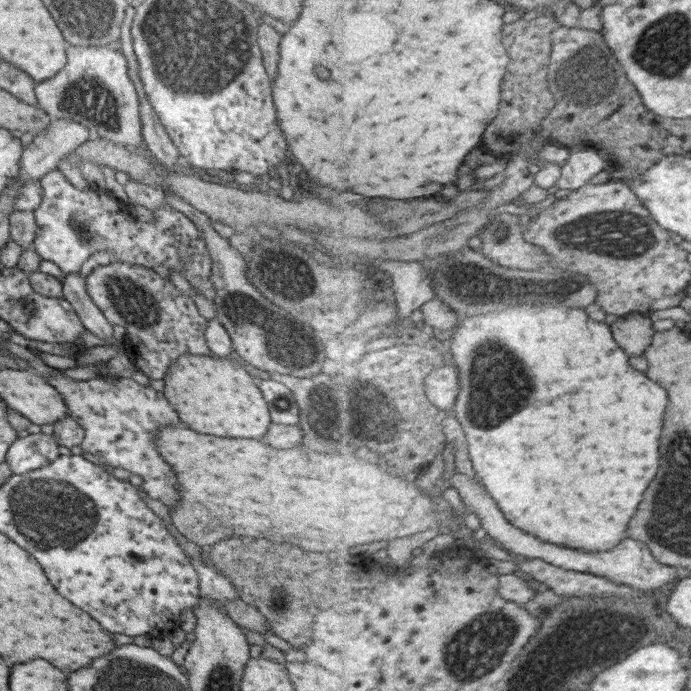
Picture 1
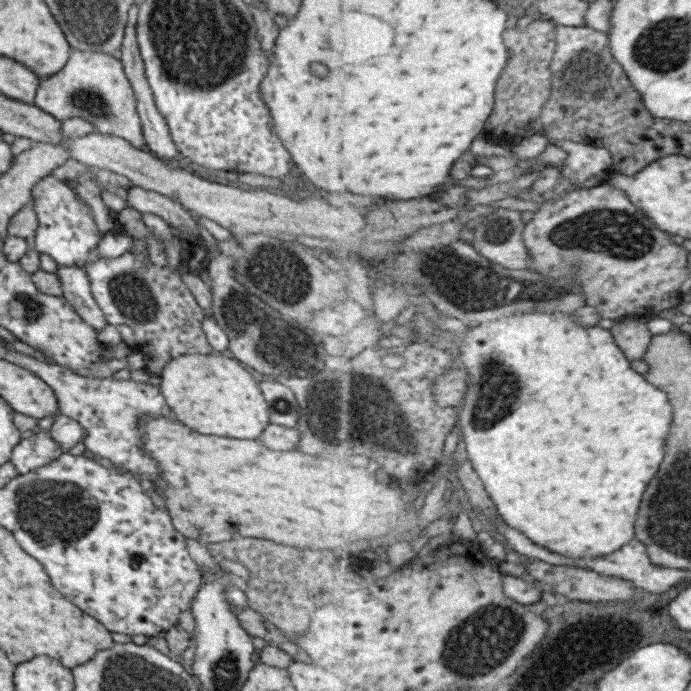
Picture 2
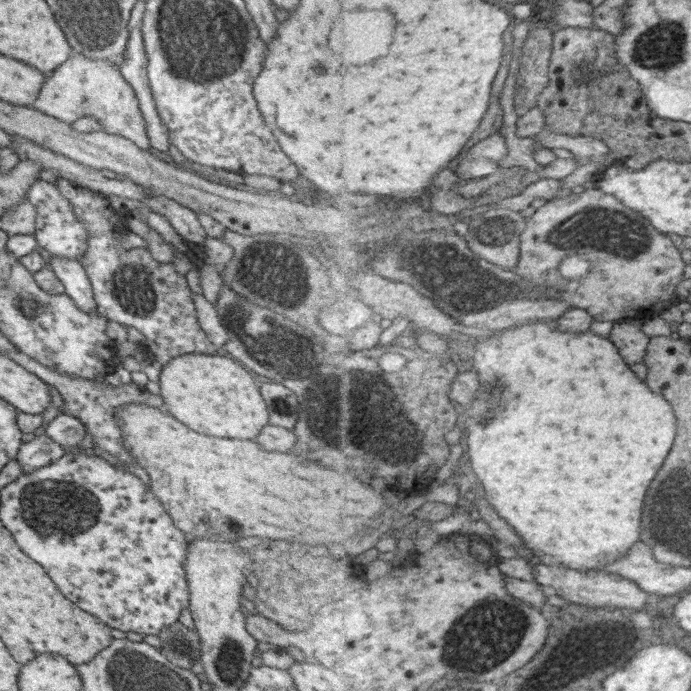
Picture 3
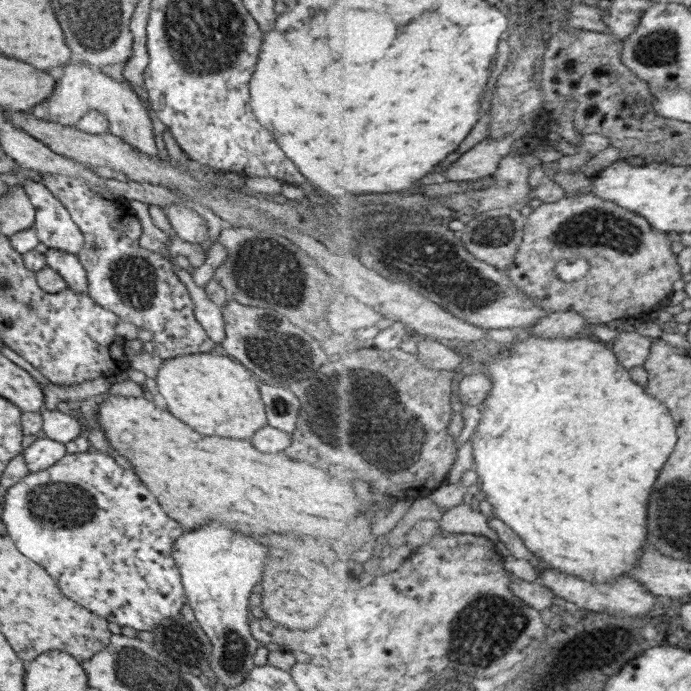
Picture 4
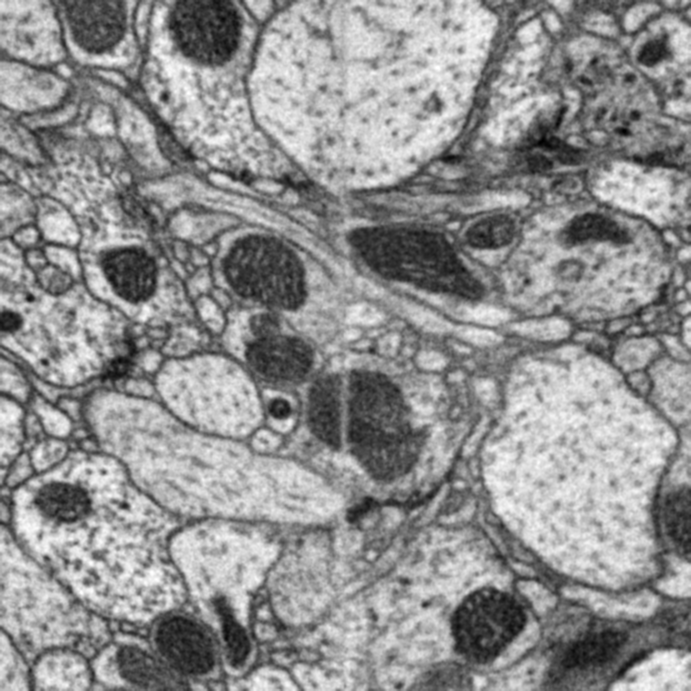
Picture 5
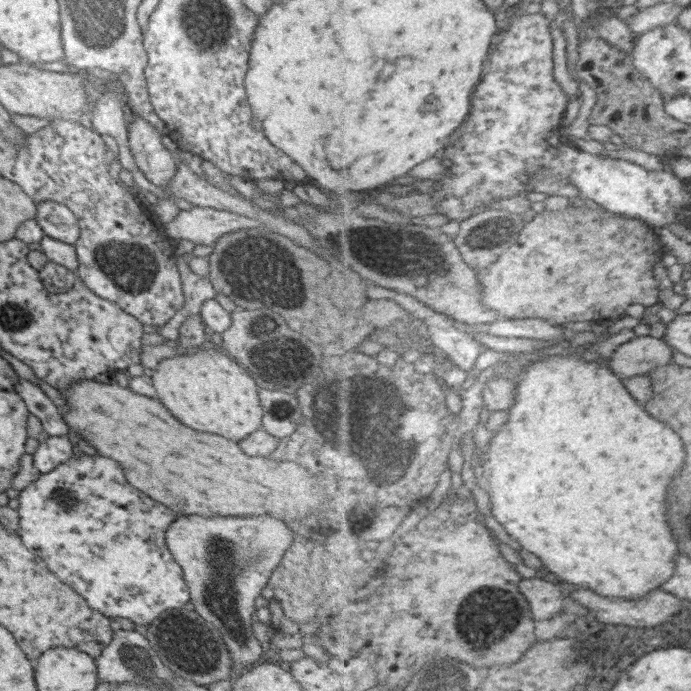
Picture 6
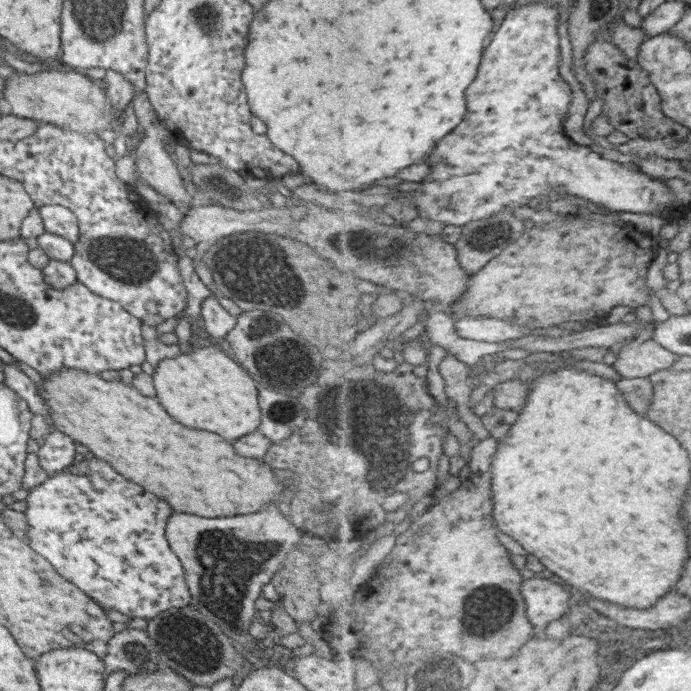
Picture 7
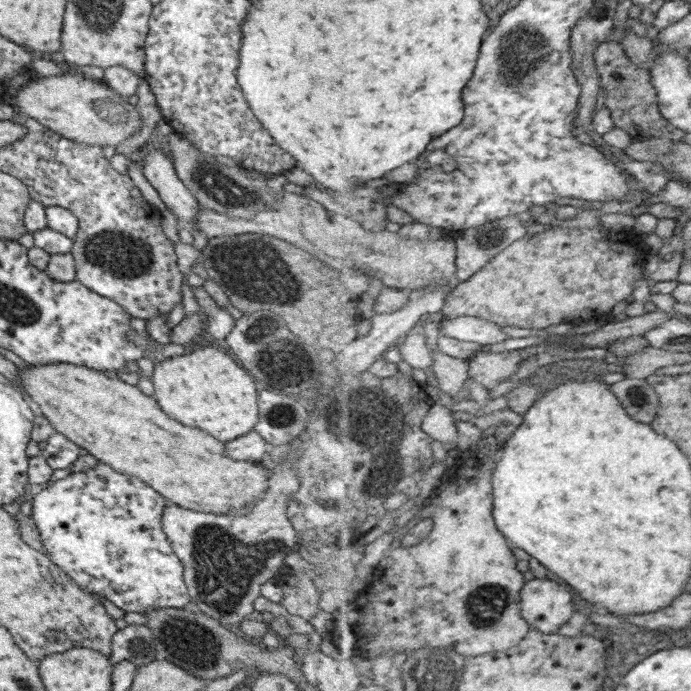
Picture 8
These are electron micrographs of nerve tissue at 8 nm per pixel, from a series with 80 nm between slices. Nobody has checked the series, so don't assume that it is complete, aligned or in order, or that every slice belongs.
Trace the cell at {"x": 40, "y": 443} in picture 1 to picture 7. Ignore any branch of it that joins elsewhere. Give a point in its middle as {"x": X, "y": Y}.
{"x": 58, "y": 452}

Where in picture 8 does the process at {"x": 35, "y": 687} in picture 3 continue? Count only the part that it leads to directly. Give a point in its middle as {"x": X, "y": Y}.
{"x": 80, "y": 677}

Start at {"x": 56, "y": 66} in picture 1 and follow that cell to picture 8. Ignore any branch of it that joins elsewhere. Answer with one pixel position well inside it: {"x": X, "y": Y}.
{"x": 20, "y": 6}

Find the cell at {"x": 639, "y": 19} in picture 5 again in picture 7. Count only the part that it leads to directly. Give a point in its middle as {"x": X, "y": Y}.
{"x": 664, "y": 19}

